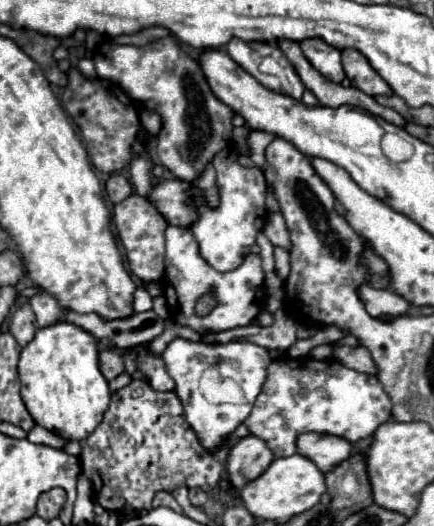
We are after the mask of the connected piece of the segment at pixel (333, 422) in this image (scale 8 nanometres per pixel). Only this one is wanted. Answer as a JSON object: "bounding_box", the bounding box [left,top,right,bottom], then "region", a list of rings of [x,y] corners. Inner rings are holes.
{"bounding_box":[245,358,389,458],"region":[[[277,358],[267,368],[267,380],[245,426],[271,448],[275,458],[285,458],[297,452],[297,438],[305,432],[333,434],[357,442],[373,436],[373,432],[389,418],[389,396],[385,396],[385,390],[375,376],[355,372],[337,362]]]}

